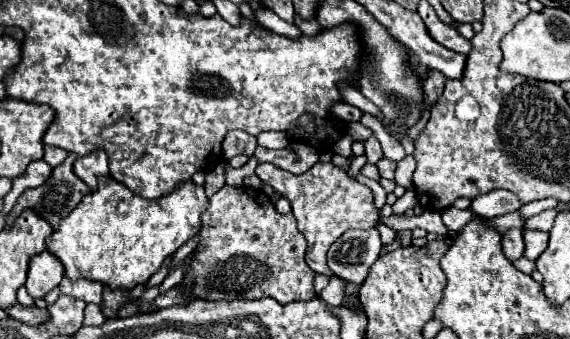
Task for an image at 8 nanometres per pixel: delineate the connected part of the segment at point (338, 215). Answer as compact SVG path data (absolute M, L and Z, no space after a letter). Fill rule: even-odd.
M318 162L304 174L292 174L272 164L258 164L256 176L292 204L292 214L298 220L298 230L308 242L306 262L314 272L332 276L330 268L326 266L326 252L334 244L334 240L350 228L374 228L380 220L378 208L374 206L372 190L348 176L332 162Z

